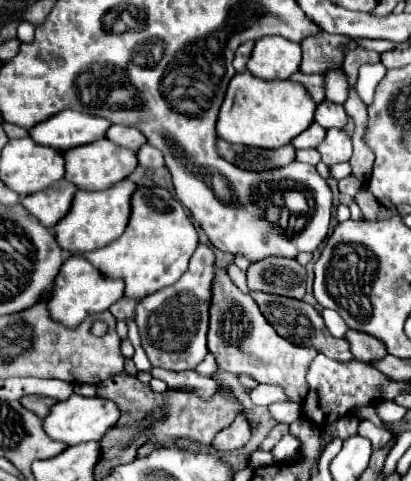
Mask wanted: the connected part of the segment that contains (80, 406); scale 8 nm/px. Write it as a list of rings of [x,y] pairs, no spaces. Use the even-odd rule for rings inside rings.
[[[71,395],[65,401],[57,401],[47,417],[43,419],[43,431],[55,439],[63,441],[65,445],[77,445],[77,443],[87,443],[87,441],[99,441],[107,429],[115,425],[119,419],[119,409],[113,401],[101,399],[101,397],[81,397],[81,395]]]

